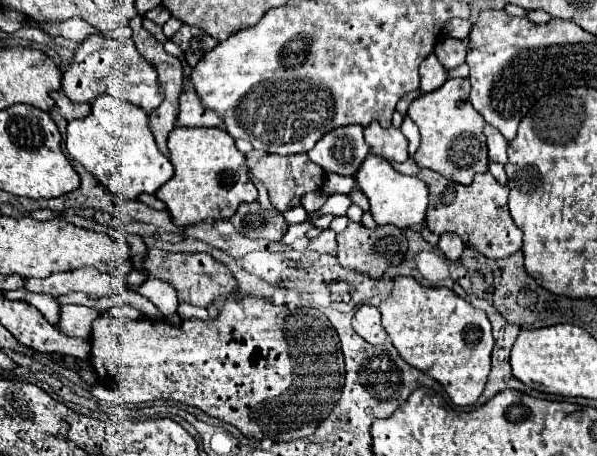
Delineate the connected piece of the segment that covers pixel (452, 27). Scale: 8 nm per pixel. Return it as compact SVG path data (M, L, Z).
M451 18L451 20L445 24L445 28L443 28L445 36L459 38L459 40L467 38L467 36L469 36L469 30L471 30L471 24L469 24L469 20L465 20L465 18Z

